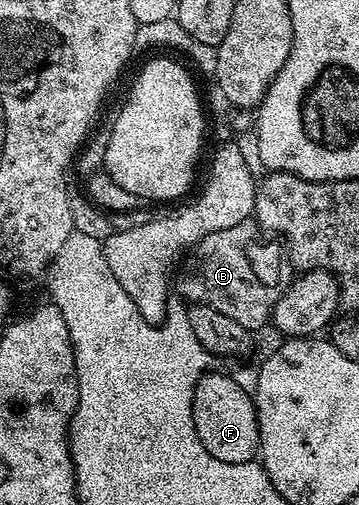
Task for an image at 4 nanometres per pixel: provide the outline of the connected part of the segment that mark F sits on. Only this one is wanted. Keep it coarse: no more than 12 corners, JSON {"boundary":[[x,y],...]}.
{"boundary":[[210,370],[193,391],[195,430],[219,462],[261,447],[254,397]]}

